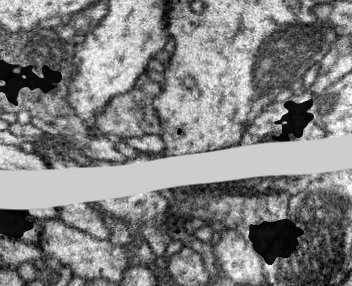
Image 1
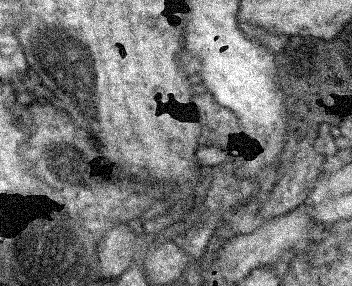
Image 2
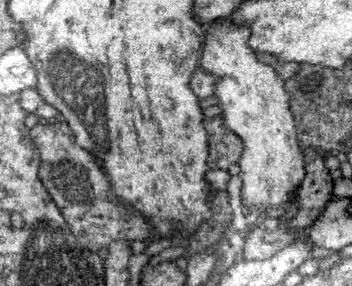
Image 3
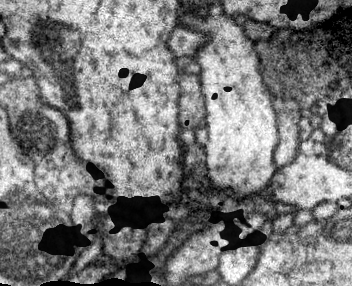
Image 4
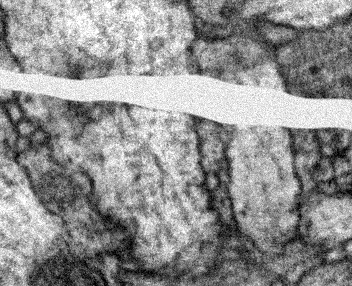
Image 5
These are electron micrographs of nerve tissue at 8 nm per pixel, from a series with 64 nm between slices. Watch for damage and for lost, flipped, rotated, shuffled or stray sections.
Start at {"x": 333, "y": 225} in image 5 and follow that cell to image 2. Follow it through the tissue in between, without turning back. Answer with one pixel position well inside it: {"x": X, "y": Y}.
{"x": 348, "y": 206}

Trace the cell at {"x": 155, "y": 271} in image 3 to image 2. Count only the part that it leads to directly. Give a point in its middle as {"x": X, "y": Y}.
{"x": 165, "y": 262}

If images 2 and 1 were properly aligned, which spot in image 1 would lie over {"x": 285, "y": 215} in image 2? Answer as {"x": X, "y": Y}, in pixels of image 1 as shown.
{"x": 74, "y": 229}

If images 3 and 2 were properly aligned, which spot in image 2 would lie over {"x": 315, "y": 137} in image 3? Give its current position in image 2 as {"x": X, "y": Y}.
{"x": 306, "y": 110}

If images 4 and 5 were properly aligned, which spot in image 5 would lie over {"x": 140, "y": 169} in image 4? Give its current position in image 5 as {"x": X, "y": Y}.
{"x": 168, "y": 219}

